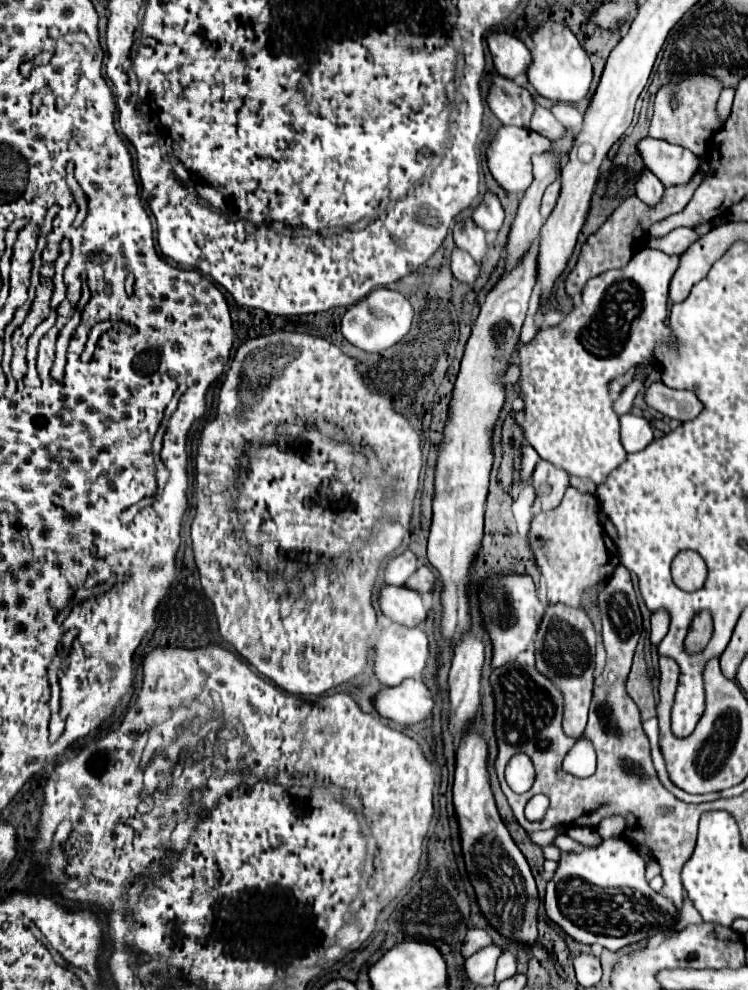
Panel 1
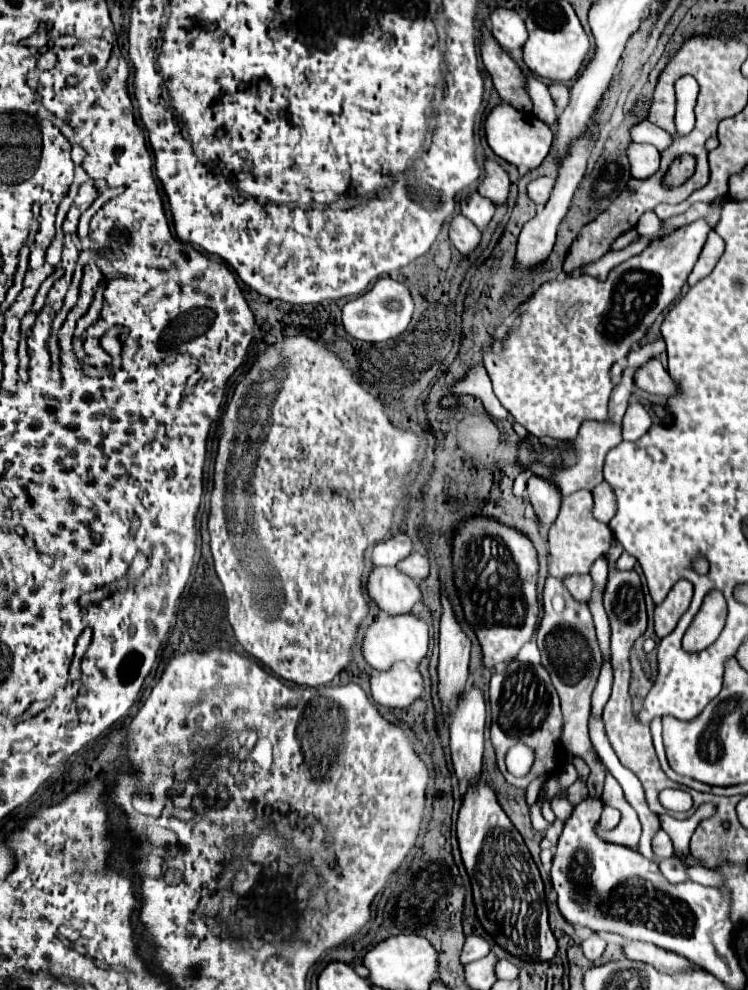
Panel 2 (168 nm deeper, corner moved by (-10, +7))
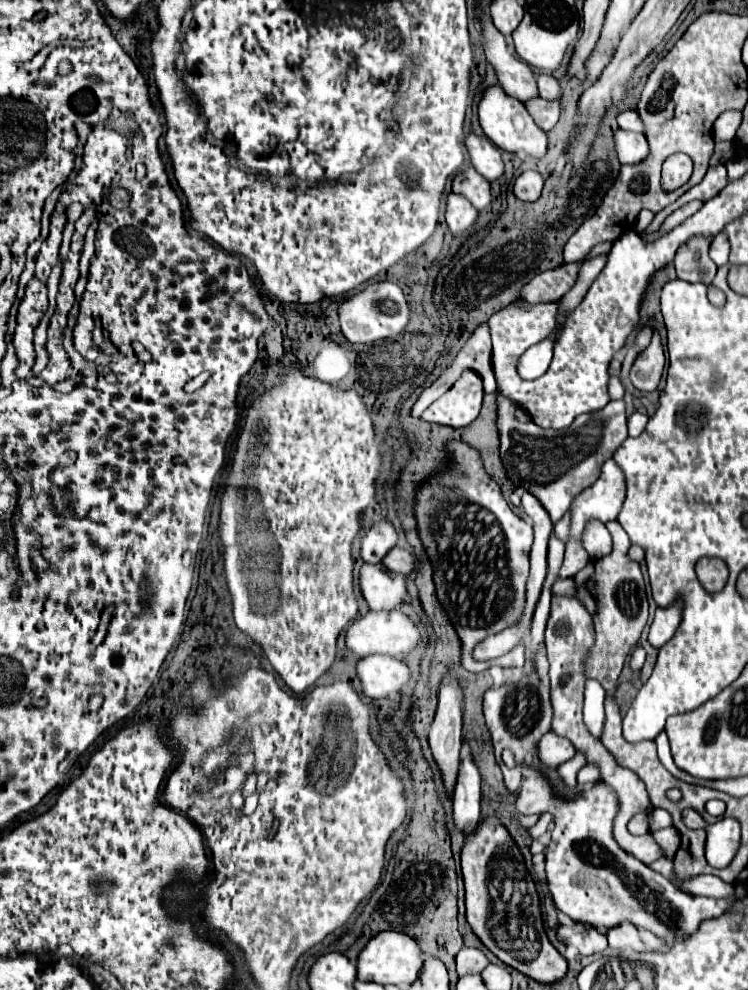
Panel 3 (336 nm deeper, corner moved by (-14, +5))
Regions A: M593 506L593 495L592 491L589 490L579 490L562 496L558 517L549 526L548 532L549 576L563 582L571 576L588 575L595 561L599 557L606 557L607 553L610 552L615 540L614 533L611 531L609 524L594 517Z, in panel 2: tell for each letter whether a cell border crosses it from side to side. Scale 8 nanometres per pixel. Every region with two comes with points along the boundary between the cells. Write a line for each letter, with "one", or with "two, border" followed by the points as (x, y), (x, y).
A: one

